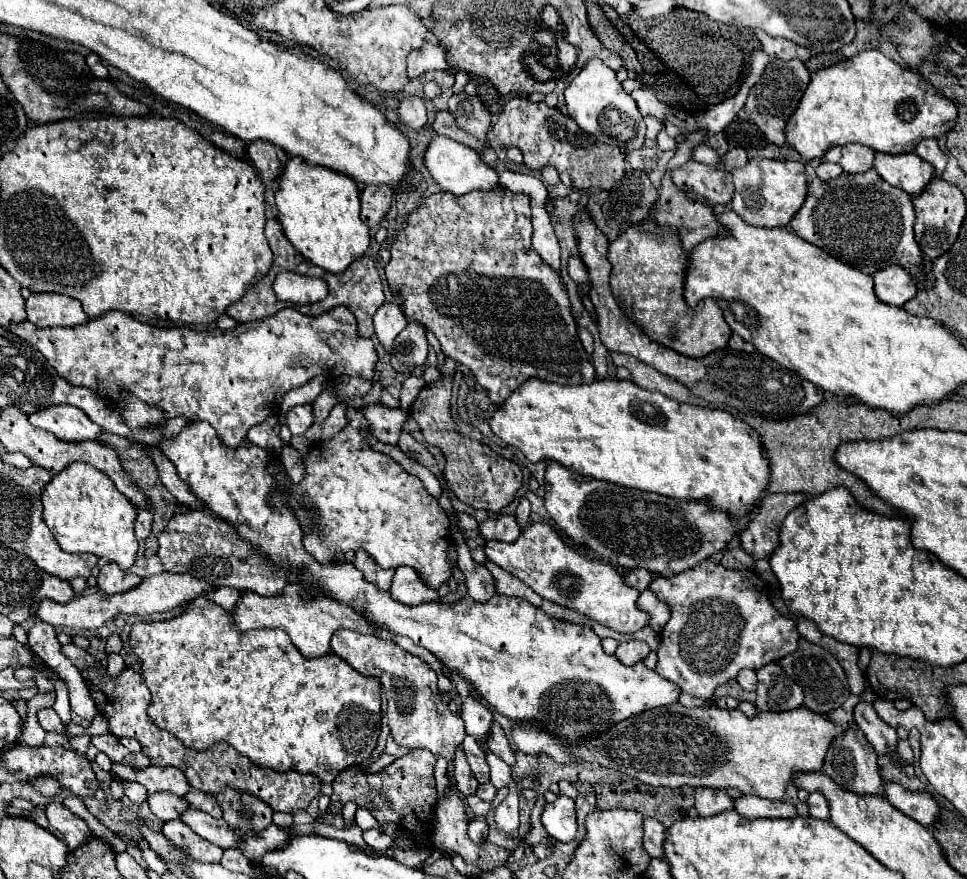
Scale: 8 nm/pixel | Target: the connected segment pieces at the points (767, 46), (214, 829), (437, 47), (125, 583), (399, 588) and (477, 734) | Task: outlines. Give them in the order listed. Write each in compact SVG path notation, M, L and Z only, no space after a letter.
M753 30L757 40L761 42L761 48L773 56L773 58L781 60L793 60L793 58L799 58L799 60L807 60L811 56L811 52L805 48L805 46L797 46L785 38L773 38L761 30Z
M189 808L181 820L191 828L195 830L199 836L203 836L205 840L221 846L221 848L231 848L231 846L239 846L237 844L237 838L241 834L235 834L227 828L227 824L223 820L217 820L205 812L199 812L195 808Z
M425 43L423 48L413 50L407 56L409 78L419 78L421 74L427 74L431 70L451 70L451 66L447 62L445 46L441 46L441 44Z
M109 562L107 566L101 568L99 576L97 576L97 588L105 594L119 594L119 592L127 592L131 588L135 588L141 582L139 576L131 574L131 572L123 572L119 570L117 564Z
M401 566L395 570L389 594L393 600L397 600L401 604L409 604L409 606L439 600L439 594L435 590L427 588L409 566Z
M467 698L463 702L461 718L465 722L467 734L473 736L481 746L481 738L485 738L485 734L489 734L489 724L493 724L491 712L485 706L481 706L479 702L475 702L473 698Z

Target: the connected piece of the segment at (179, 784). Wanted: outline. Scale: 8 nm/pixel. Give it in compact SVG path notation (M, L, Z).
M115 764L113 772L127 782L143 784L151 794L157 790L165 790L165 792L171 792L175 796L187 796L187 792L191 790L185 774L173 766L167 766L167 768L147 766L143 770L135 770L129 766L117 766Z

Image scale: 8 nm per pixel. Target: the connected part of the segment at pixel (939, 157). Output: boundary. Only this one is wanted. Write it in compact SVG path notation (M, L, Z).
M927 138L927 140L921 140L915 148L915 154L921 156L925 162L933 164L935 168L935 174L941 176L941 172L945 170L945 164L947 164L947 156L941 152L939 144L935 138Z

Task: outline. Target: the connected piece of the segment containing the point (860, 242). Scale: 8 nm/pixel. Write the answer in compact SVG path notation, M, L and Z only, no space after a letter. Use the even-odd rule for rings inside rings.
M867 170L863 174L841 174L841 178L827 180L827 182L815 178L809 184L805 204L795 214L795 218L789 222L789 226L795 230L797 236L819 246L829 256L861 270L863 274L873 276L877 270L897 264L897 266L903 266L905 270L909 270L913 280L921 282L927 276L923 272L923 254L915 242L913 224L915 224L915 210L913 210L911 196L899 188L889 186L875 170Z

